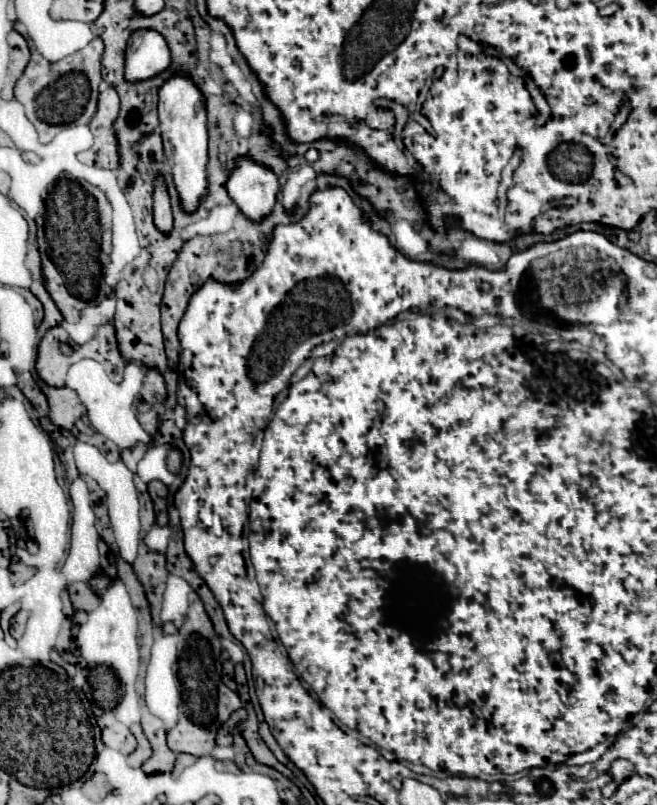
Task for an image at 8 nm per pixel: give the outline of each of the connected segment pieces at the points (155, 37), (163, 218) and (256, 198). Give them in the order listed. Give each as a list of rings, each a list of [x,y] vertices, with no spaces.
[[[137,30],[131,34],[125,54],[125,78],[143,82],[165,72],[171,64],[171,54],[165,38],[153,30]]]
[[[161,178],[155,180],[153,200],[155,200],[155,226],[157,226],[157,230],[161,230],[161,234],[169,236],[169,232],[173,230],[173,218],[171,218],[167,188],[165,188],[165,182]]]
[[[239,158],[227,180],[227,192],[245,218],[261,222],[261,218],[267,218],[269,210],[273,210],[277,202],[279,182],[267,168]]]

